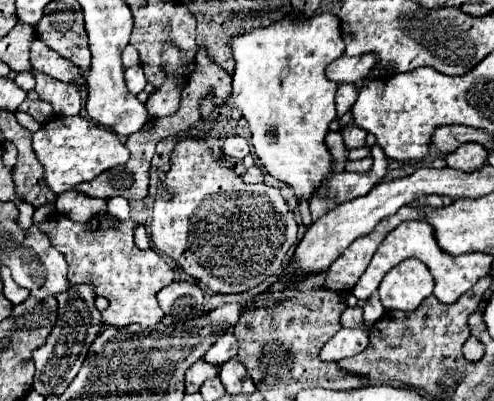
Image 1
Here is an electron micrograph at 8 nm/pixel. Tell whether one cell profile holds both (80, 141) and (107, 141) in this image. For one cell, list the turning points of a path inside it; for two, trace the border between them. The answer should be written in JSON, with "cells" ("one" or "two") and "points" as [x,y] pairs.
{"cells":"one","points":[[106,138]]}

